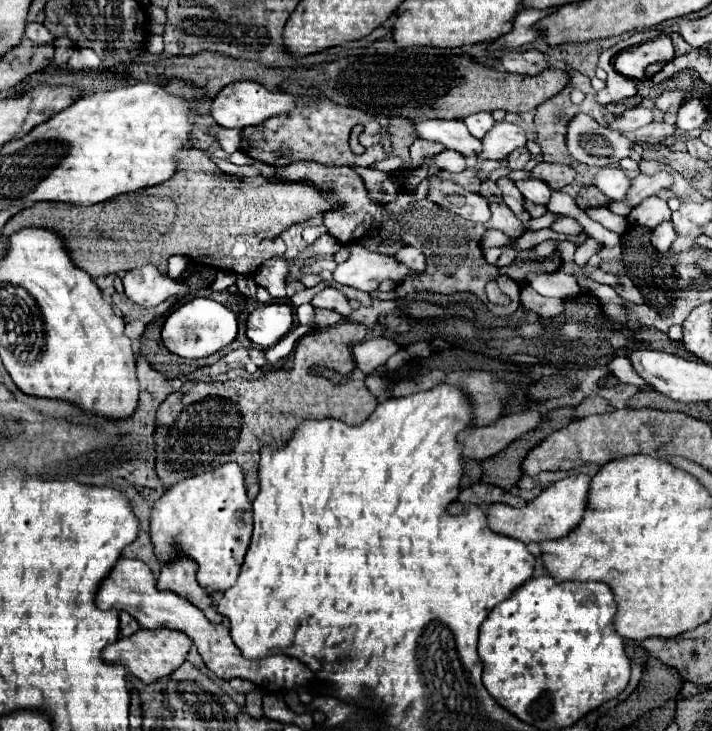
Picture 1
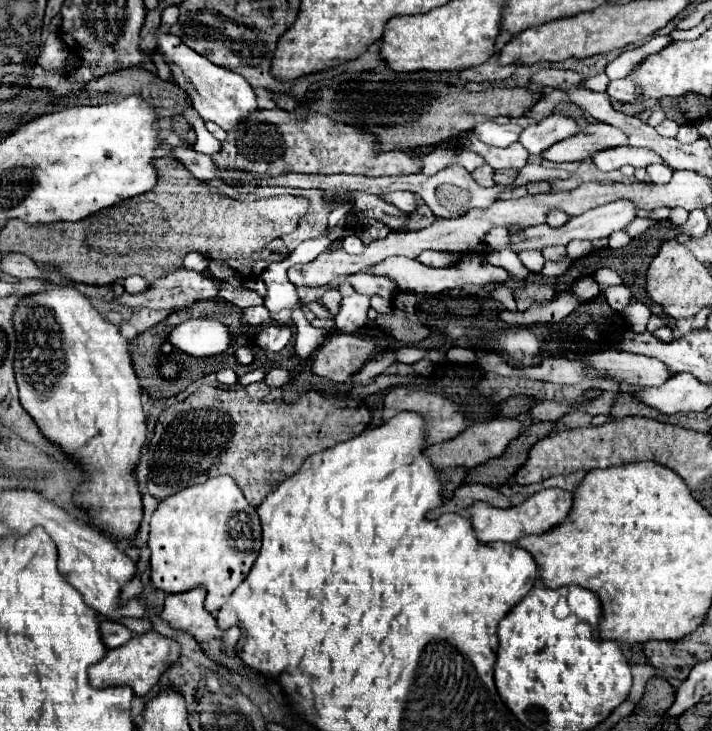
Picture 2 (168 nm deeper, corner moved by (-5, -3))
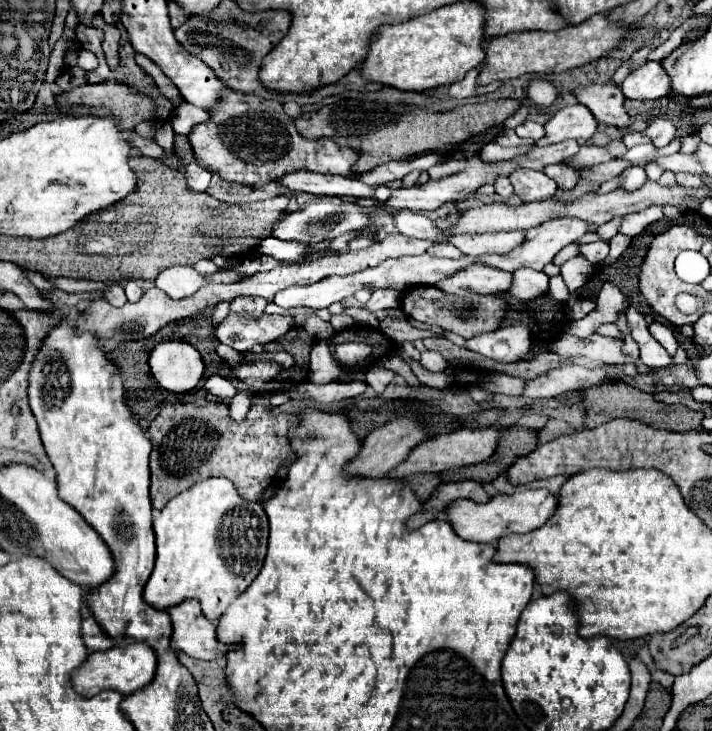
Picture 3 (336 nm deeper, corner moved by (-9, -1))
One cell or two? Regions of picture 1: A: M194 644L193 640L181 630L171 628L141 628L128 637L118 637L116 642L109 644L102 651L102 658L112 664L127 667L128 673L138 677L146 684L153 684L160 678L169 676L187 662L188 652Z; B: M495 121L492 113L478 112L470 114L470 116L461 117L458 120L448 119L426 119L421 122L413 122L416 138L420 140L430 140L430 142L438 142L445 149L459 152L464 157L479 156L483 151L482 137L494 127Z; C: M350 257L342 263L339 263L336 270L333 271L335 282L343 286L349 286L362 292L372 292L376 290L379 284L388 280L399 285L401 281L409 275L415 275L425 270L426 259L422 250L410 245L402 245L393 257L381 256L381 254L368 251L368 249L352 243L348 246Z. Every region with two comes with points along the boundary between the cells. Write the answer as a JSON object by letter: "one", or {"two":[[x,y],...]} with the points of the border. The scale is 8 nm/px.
{"A":"one","B":{"two":[[461,118],[468,131],[480,139]]},"C":{"two":[[392,257],[404,264],[415,273]]}}

